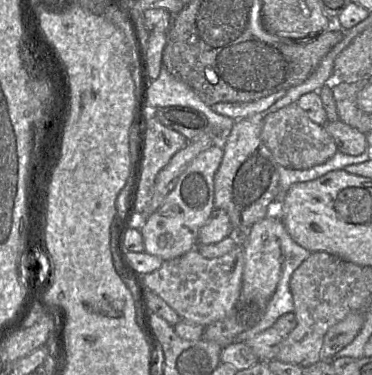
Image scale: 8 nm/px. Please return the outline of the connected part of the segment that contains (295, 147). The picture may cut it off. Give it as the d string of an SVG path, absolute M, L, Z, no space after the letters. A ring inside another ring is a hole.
M298 103L289 104L266 114L261 140L279 166L294 170L310 169L325 163L338 152L336 143L325 126L314 123Z

